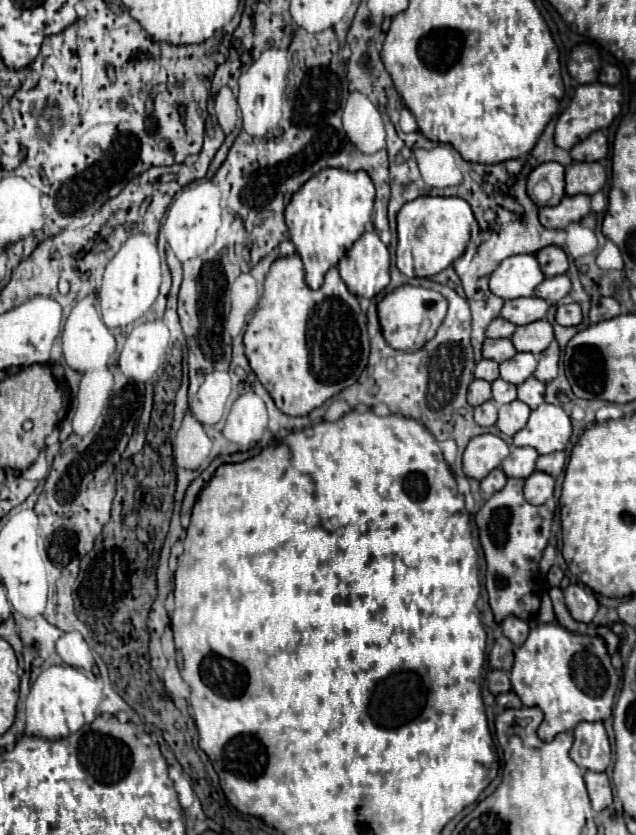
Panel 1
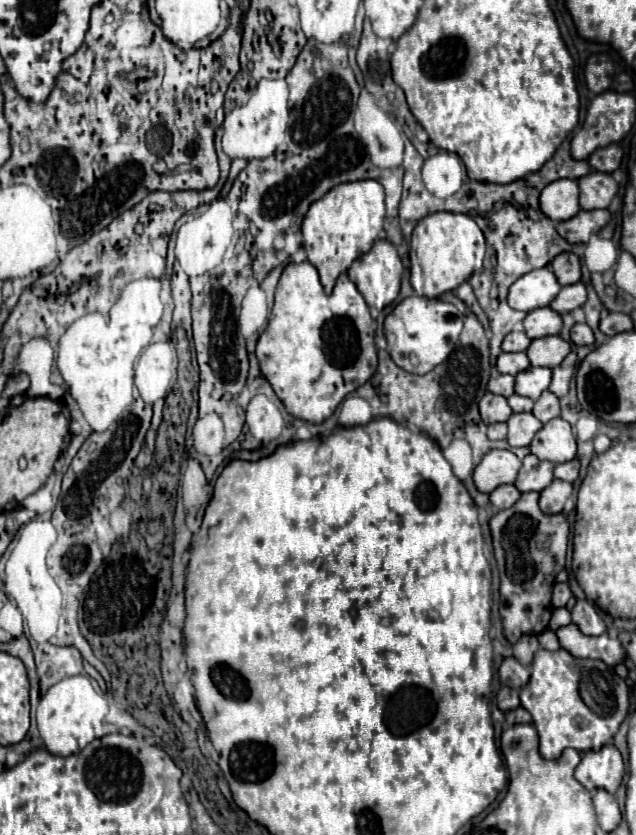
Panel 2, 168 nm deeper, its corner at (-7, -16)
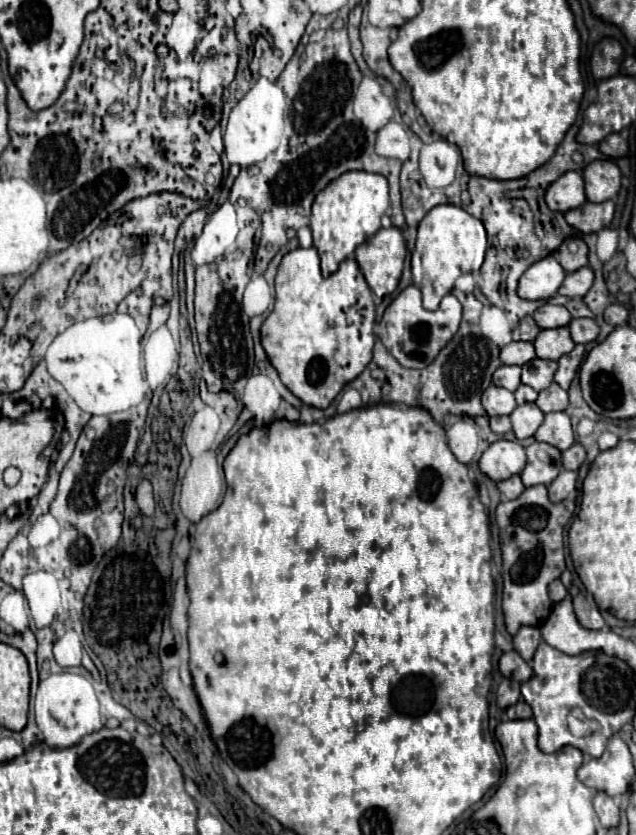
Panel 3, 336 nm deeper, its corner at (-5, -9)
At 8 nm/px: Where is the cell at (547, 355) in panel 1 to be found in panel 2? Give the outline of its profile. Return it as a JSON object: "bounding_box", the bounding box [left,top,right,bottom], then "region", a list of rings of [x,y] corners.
{"bounding_box":[550,352,578,398],"region":[[[570,352],[564,362],[560,366],[556,366],[552,372],[552,382],[550,382],[550,392],[554,392],[558,398],[566,396],[568,394],[568,386],[570,386],[570,380],[572,380],[572,374],[574,374],[574,368],[576,368],[576,362],[578,362],[578,356],[576,352]]]}

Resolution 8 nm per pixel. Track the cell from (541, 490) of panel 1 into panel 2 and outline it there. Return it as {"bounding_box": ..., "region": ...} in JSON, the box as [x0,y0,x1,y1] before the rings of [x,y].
{"bounding_box":[540,480,572,514],"region":[[[554,480],[548,488],[540,492],[540,508],[546,514],[562,512],[568,496],[572,494],[572,484],[564,480]]]}

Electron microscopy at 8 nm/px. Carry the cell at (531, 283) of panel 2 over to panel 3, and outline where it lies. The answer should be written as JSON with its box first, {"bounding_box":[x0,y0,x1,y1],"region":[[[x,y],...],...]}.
{"bounding_box":[518,255,566,301],"region":[[[554,255],[536,261],[518,281],[518,295],[530,301],[544,301],[552,297],[562,285],[566,273]]]}

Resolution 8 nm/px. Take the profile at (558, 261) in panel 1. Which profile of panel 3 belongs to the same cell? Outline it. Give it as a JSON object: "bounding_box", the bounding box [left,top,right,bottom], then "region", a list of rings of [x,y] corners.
{"bounding_box":[556,237,588,273],"region":[[[568,237],[564,243],[558,247],[556,257],[566,273],[574,273],[580,267],[588,265],[588,247],[582,239],[578,237]]]}

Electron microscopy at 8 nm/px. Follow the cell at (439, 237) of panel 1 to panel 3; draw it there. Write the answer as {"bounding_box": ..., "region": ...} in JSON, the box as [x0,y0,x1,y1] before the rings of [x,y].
{"bounding_box":[416,205,486,311],"region":[[[438,205],[430,209],[418,225],[416,251],[420,251],[422,279],[418,287],[424,297],[424,307],[434,311],[438,309],[440,299],[446,293],[450,293],[450,289],[454,287],[454,281],[464,273],[472,273],[476,265],[482,263],[484,251],[486,251],[486,231],[482,221],[466,213],[462,207]]]}

